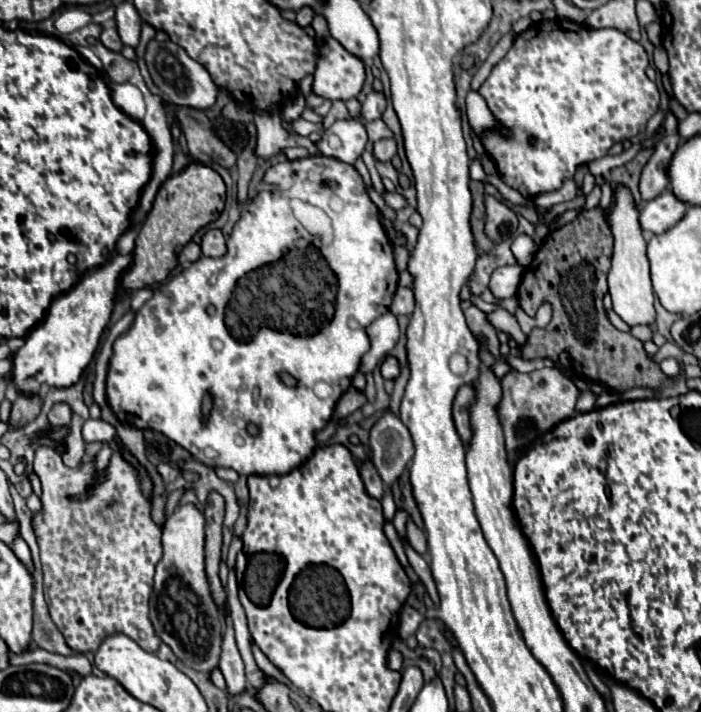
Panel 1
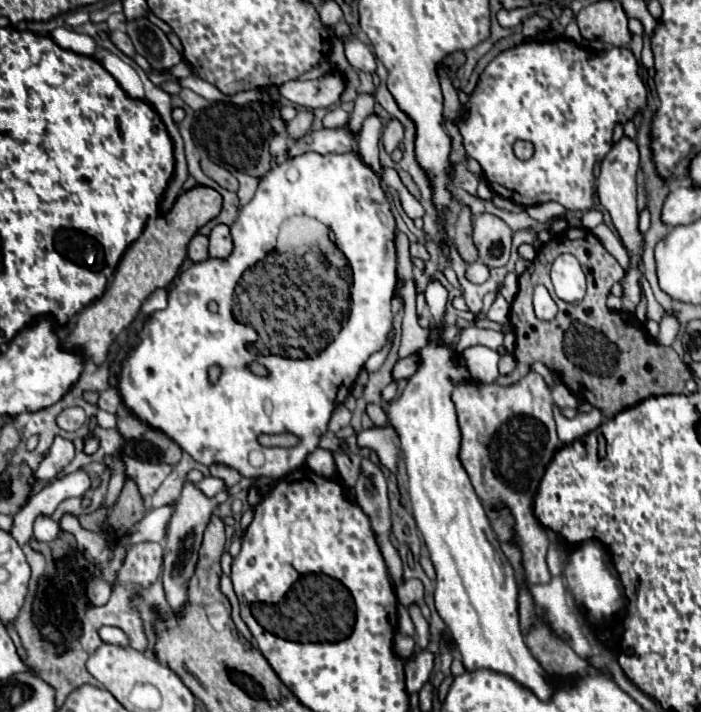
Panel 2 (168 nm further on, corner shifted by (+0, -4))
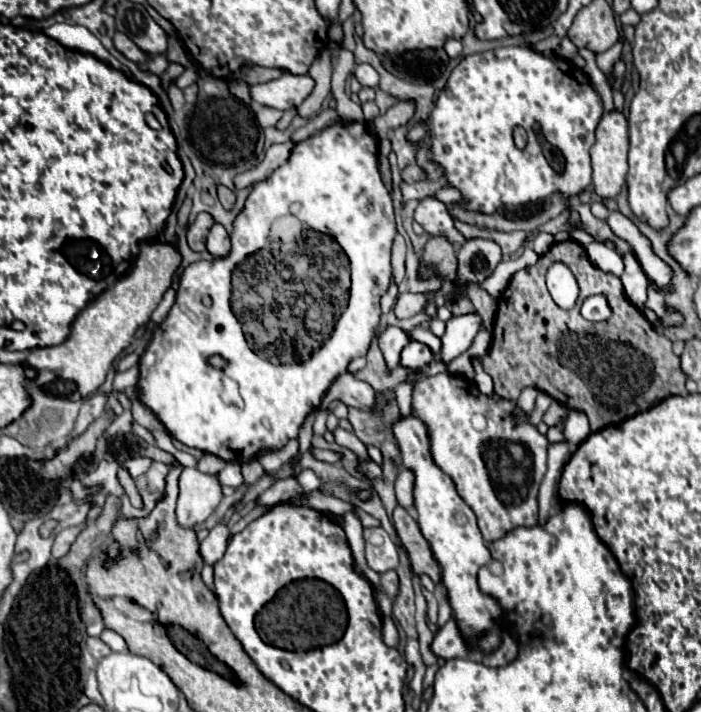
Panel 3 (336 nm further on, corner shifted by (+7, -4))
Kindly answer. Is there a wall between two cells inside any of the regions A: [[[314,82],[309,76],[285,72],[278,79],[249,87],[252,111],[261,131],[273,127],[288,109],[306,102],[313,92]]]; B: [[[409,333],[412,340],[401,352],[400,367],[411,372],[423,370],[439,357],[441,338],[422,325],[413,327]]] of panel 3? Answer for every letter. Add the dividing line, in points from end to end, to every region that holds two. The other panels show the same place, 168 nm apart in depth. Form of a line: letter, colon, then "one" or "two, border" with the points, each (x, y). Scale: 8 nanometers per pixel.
A: two, border (253, 104), (269, 106), (283, 112)
B: two, border (412, 340), (415, 339), (423, 342), (435, 356)

